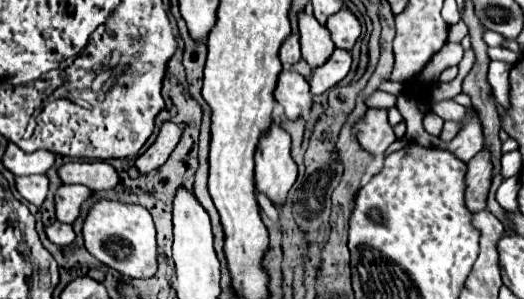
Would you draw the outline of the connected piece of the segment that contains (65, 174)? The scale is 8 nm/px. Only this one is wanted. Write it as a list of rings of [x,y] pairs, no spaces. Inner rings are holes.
[[[103,161],[67,163],[59,169],[59,177],[63,183],[79,183],[79,185],[89,187],[91,191],[115,189],[121,181],[115,167],[109,163],[103,163]]]

